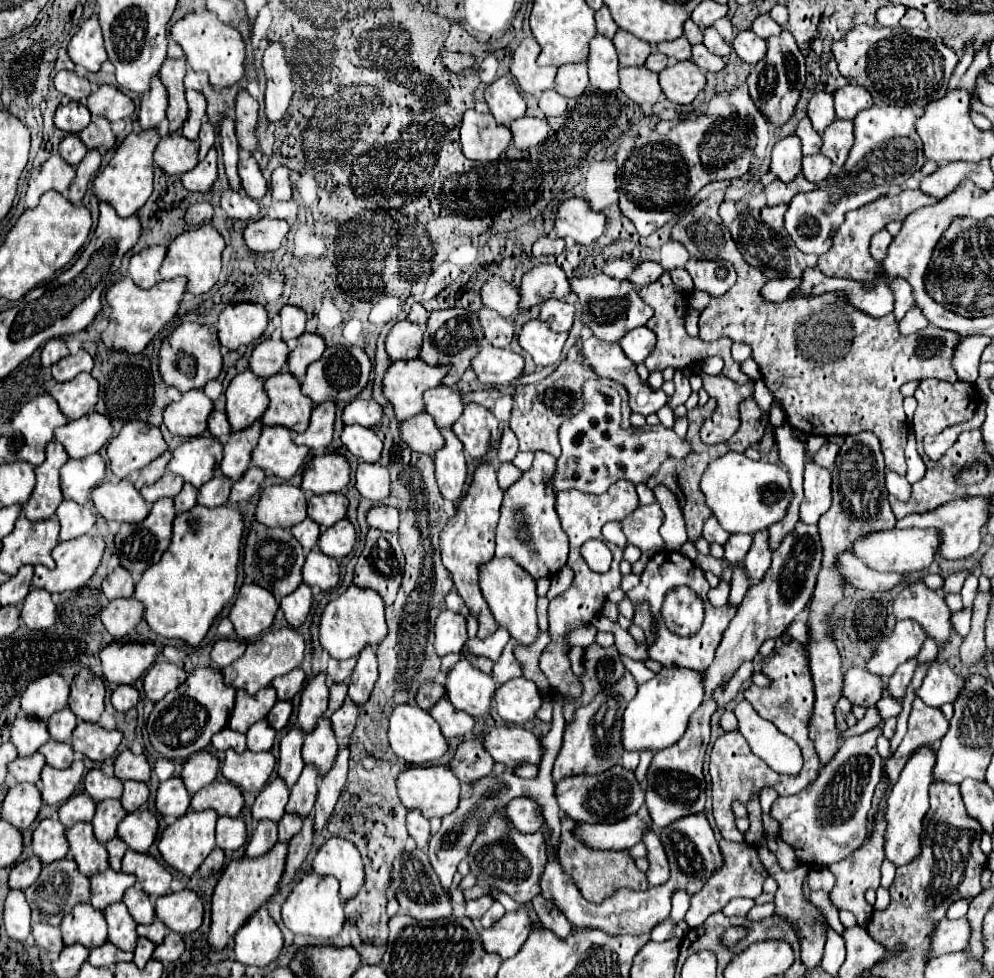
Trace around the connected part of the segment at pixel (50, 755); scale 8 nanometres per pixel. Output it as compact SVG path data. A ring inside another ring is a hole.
M46 742L40 750L40 754L44 754L46 758L46 764L50 766L56 766L56 768L66 768L72 764L72 756L74 756L74 750L70 744L62 744L62 742Z

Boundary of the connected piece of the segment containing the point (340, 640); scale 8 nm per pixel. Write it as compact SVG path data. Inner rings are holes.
M350 584L342 596L326 604L320 616L320 644L334 660L356 658L366 644L378 644L382 638L386 638L384 602L378 594L374 594L374 590Z

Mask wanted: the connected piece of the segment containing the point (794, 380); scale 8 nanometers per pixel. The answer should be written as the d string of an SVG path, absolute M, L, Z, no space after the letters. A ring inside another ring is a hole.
M724 190L712 192L672 228L672 238L682 242L690 256L724 258L736 266L736 284L724 296L711 298L707 292L693 291L690 306L699 312L704 310L698 321L698 338L710 342L728 336L734 342L750 344L754 348L752 358L760 366L766 388L796 430L822 436L872 430L880 438L886 468L904 476L908 422L902 410L900 386L924 378L956 382L958 376L950 360L958 344L958 334L928 326L918 334L902 336L892 314L870 318L854 310L842 294L798 296L784 302L764 300L760 290L768 280L756 266L750 266L742 258L728 228L722 226L722 218L718 216L722 198Z

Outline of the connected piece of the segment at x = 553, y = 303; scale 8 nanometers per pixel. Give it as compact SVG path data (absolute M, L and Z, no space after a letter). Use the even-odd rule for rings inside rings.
M546 300L540 308L540 320L548 322L554 332L568 332L574 322L574 306L564 300Z

